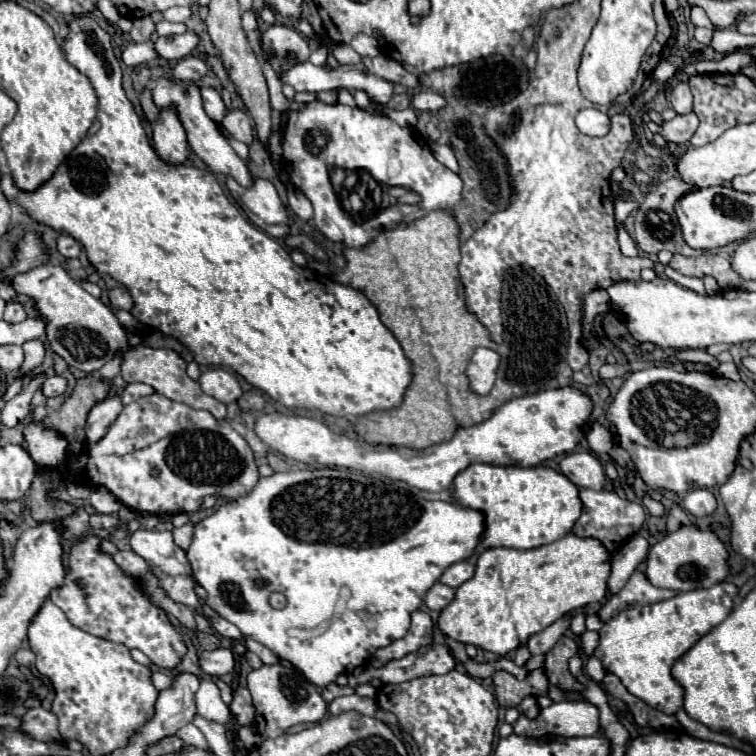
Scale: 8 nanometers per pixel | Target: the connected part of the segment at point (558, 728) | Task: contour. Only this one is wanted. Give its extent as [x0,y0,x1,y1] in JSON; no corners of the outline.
[513,701,599,737]

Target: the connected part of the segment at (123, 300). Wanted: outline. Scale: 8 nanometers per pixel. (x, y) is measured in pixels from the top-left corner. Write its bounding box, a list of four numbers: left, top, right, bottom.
[109,287,133,311]

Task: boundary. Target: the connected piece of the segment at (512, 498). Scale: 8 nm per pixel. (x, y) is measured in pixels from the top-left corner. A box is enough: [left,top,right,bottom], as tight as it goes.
[453,463,581,549]

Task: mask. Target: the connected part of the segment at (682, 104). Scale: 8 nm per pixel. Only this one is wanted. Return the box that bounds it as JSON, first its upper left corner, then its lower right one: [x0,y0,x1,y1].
[669,81,693,115]

